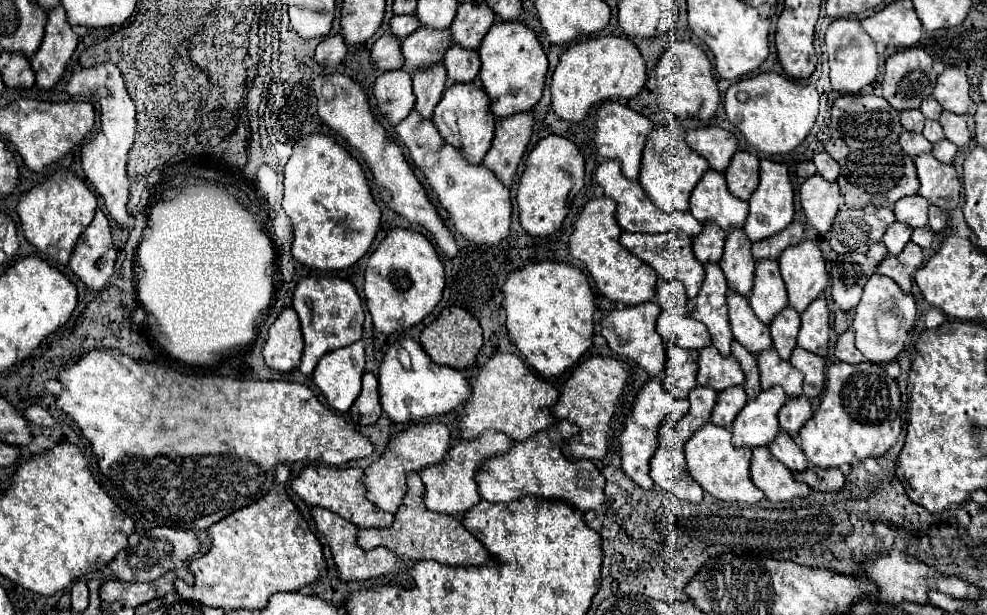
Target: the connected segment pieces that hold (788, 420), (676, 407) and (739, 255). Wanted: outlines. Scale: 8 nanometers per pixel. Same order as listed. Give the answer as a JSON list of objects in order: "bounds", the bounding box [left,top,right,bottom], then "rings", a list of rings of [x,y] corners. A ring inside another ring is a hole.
[{"bounds":[779,397,813,437],"rings":[[[789,397],[779,411],[779,425],[791,437],[797,437],[799,429],[811,415],[813,411],[811,411],[811,403],[807,397],[795,397],[795,399]]]},{"bounds":[619,379,690,489],"rings":[[[649,379],[643,383],[641,391],[637,393],[631,413],[625,419],[625,427],[619,435],[619,443],[621,443],[621,467],[623,471],[643,489],[653,489],[653,479],[649,477],[649,459],[655,453],[657,447],[657,429],[659,423],[663,423],[665,417],[669,417],[672,421],[677,422],[687,413],[690,403],[688,399],[675,399],[671,397],[663,385],[661,379]]]},{"bounds":[719,227,755,295],"rings":[[[733,227],[727,231],[725,237],[725,253],[719,261],[727,283],[733,291],[749,295],[753,287],[753,273],[755,273],[755,259],[751,255],[751,241],[743,233],[743,229]]]}]

